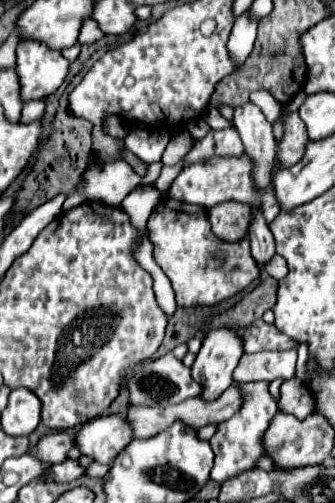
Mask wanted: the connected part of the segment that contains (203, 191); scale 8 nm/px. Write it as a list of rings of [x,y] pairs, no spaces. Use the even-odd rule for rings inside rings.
[[[248,154],[242,156],[214,156],[210,160],[204,162],[194,162],[194,164],[186,164],[182,168],[182,172],[178,174],[178,178],[172,182],[168,196],[180,202],[190,202],[190,204],[198,204],[204,208],[212,208],[220,202],[242,202],[248,204],[250,208],[258,208],[264,218],[268,222],[272,222],[278,212],[280,212],[280,204],[274,196],[274,186],[272,182],[266,188],[258,188],[254,184],[254,160]]]

